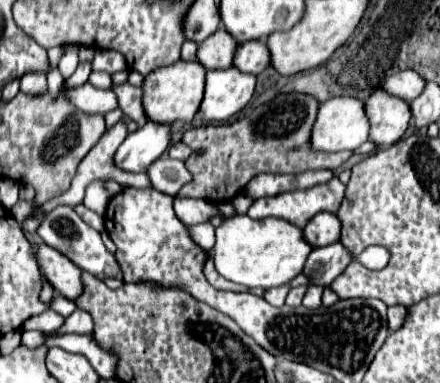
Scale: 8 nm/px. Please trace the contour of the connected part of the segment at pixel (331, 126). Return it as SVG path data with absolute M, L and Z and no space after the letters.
M332 97L320 103L318 119L312 129L312 145L318 151L344 151L344 149L358 149L362 143L368 141L370 135L370 121L366 115L366 105L358 97Z

